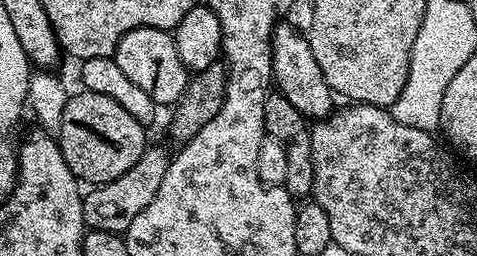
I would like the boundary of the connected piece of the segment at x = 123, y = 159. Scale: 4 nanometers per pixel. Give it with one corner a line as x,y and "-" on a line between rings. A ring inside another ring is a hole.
74,92
70,96
69,102
63,107
63,119
55,131
57,145
61,149
67,167
71,167
78,182
89,187
106,185
111,183
111,179
119,179
119,175
131,171
131,167
135,167
135,163
139,163
139,159
147,147
147,140
145,141
147,129
146,126
139,123
139,119
134,119
125,108
119,107
119,103
115,103
115,99
98,93
80,92
77,94

